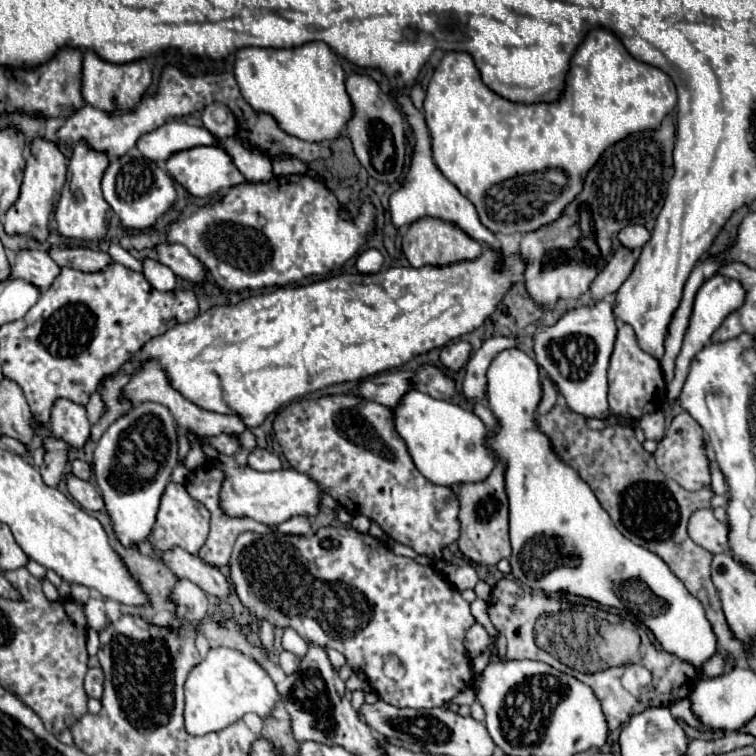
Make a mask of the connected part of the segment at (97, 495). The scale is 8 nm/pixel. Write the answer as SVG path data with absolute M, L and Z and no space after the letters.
M71 474L71 476L67 476L67 490L69 490L69 494L71 494L85 510L105 510L103 496L101 496L101 492L99 492L91 482L79 480L79 478L75 478L75 476Z

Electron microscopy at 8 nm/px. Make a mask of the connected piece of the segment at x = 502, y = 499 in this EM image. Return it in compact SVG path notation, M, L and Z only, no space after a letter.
M499 462L487 480L479 484L463 484L459 488L459 522L461 522L461 536L457 540L459 550L473 562L483 566L495 566L499 560L511 556L509 544L509 510L507 510L507 496L503 488L503 464Z

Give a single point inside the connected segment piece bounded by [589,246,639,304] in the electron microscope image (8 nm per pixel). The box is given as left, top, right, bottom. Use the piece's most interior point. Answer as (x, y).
(621, 264)

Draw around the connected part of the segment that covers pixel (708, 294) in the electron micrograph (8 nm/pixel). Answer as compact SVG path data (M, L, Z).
M715 274L713 278L705 280L703 286L699 288L697 296L695 296L695 304L693 304L693 314L691 314L691 324L689 324L689 330L687 330L687 336L683 340L683 348L675 360L675 378L667 384L667 400L665 400L665 406L663 410L669 412L673 402L679 398L681 394L681 388L685 384L685 378L689 374L689 364L693 360L693 356L709 344L711 340L711 334L721 326L721 322L731 314L735 312L737 308L741 308L741 304L745 302L745 288L741 286L739 280L733 280L733 278L727 278L727 276L721 276L721 274Z

